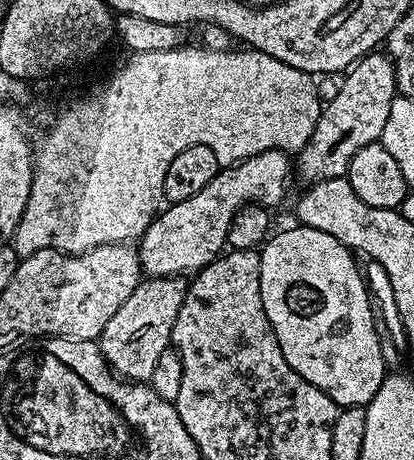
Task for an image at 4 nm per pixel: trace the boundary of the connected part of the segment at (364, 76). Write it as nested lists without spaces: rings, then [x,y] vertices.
[[[385,53],[365,55],[341,79],[338,92],[330,100],[325,100],[308,143],[296,155],[297,174],[299,171],[307,184],[343,178],[352,157],[356,157],[364,145],[381,140],[384,121],[388,121],[388,113],[398,89],[393,60]]]

